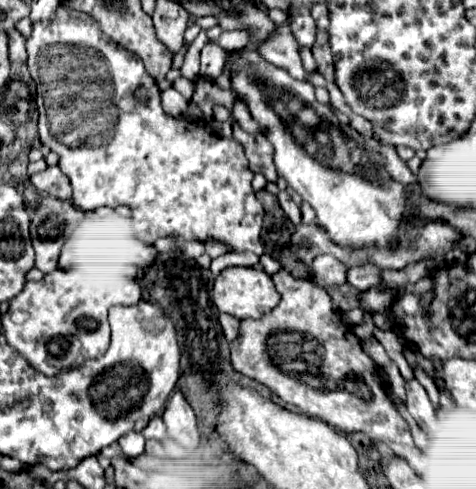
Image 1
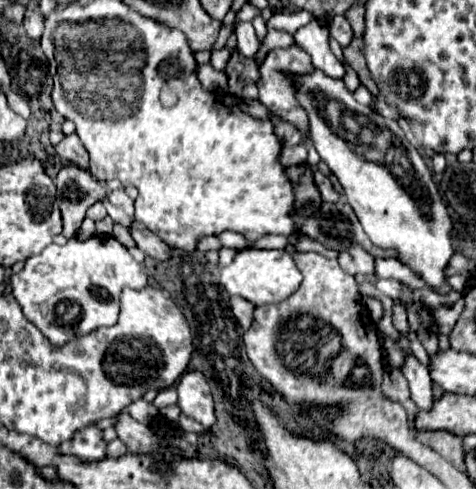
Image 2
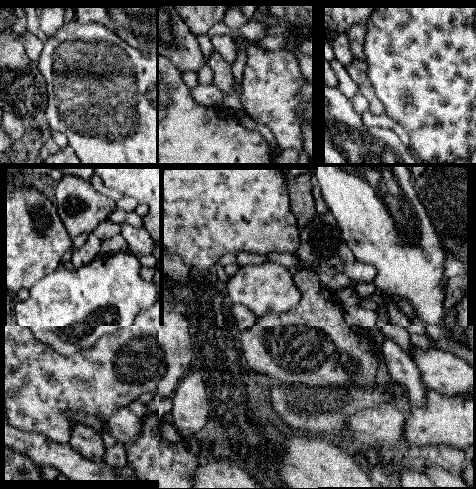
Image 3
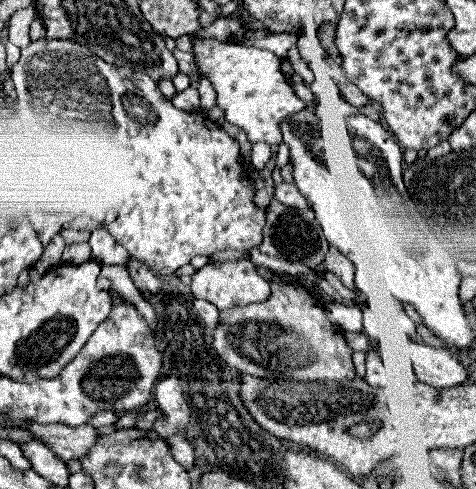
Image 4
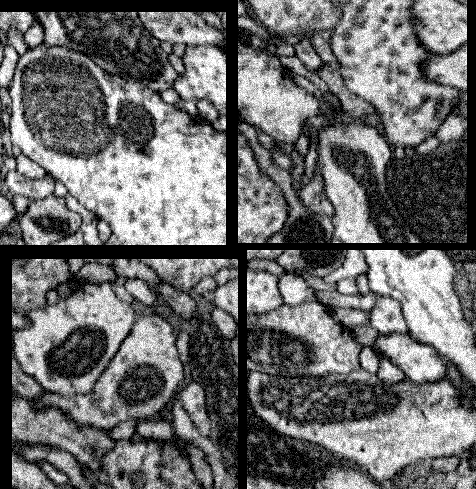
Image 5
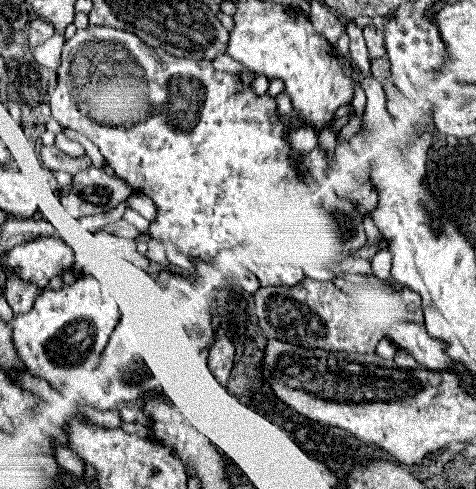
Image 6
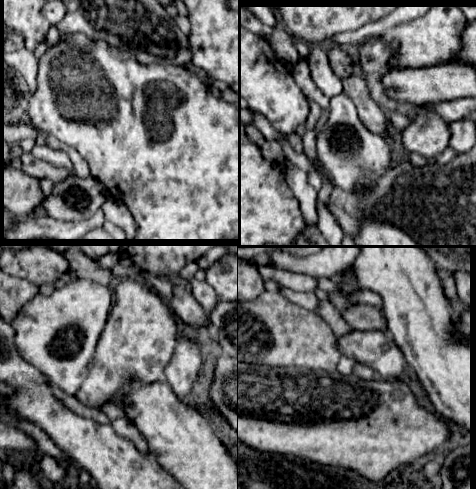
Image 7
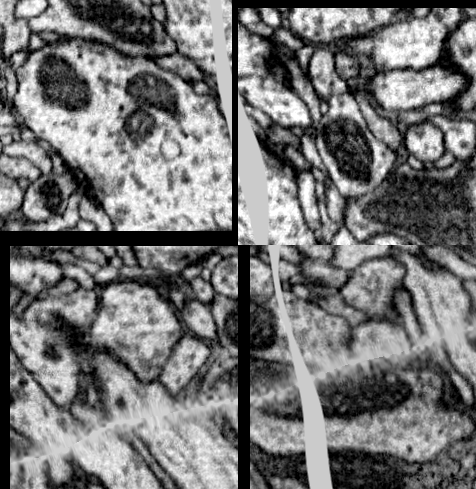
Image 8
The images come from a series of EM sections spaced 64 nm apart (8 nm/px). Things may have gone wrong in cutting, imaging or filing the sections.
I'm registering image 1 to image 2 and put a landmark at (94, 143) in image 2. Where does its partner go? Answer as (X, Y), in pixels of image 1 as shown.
(73, 171)

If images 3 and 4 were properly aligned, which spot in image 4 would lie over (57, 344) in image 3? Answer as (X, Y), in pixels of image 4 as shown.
(17, 372)

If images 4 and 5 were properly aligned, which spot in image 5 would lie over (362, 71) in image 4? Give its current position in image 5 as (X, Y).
(351, 75)

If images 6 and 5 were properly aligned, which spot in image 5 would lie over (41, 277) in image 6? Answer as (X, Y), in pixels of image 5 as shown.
(40, 295)

